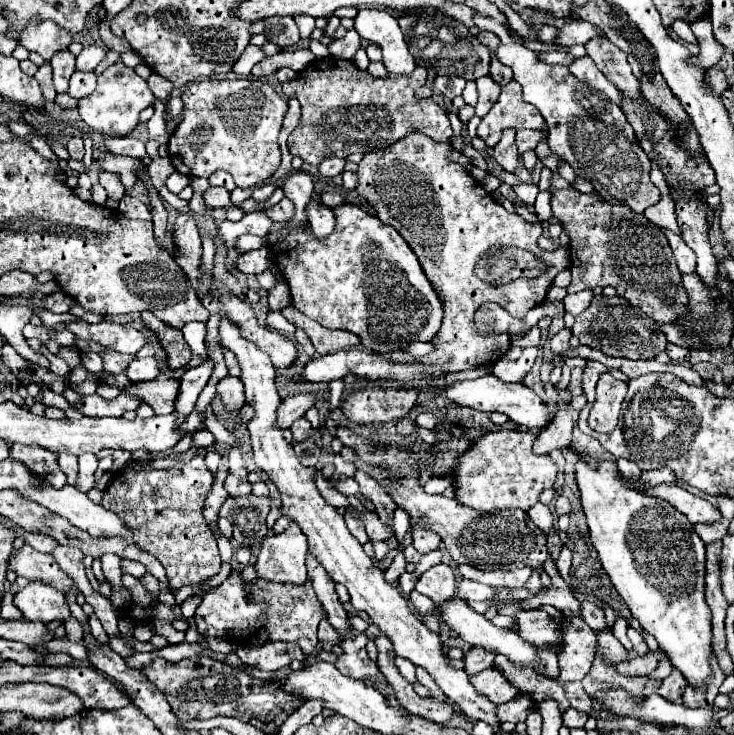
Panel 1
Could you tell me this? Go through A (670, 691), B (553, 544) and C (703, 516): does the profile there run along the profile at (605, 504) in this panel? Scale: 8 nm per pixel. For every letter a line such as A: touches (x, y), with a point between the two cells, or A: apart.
A: touches (682, 675)
B: apart
C: touches (657, 498)

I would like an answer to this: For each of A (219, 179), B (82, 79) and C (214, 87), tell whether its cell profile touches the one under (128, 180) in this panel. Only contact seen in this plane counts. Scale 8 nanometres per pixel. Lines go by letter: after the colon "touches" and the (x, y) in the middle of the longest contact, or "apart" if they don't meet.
A: apart
B: apart
C: apart

